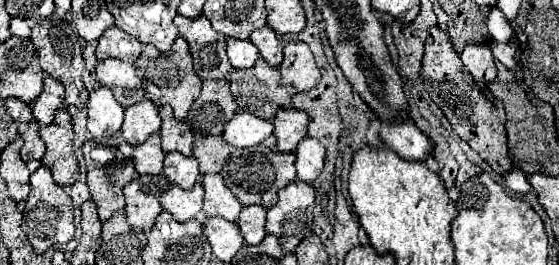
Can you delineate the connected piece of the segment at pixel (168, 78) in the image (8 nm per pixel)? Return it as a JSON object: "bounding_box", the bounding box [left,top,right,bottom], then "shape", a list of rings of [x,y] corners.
{"bounding_box":[135,36,201,120],"shape":[[[177,36],[171,50],[167,50],[167,52],[157,50],[155,46],[143,46],[141,56],[135,60],[135,68],[145,86],[145,98],[155,102],[157,106],[169,104],[175,112],[175,118],[183,120],[187,116],[191,104],[195,102],[195,98],[201,92],[201,78],[197,76],[195,68],[193,68],[193,58],[191,58],[187,40],[183,36]]]}

